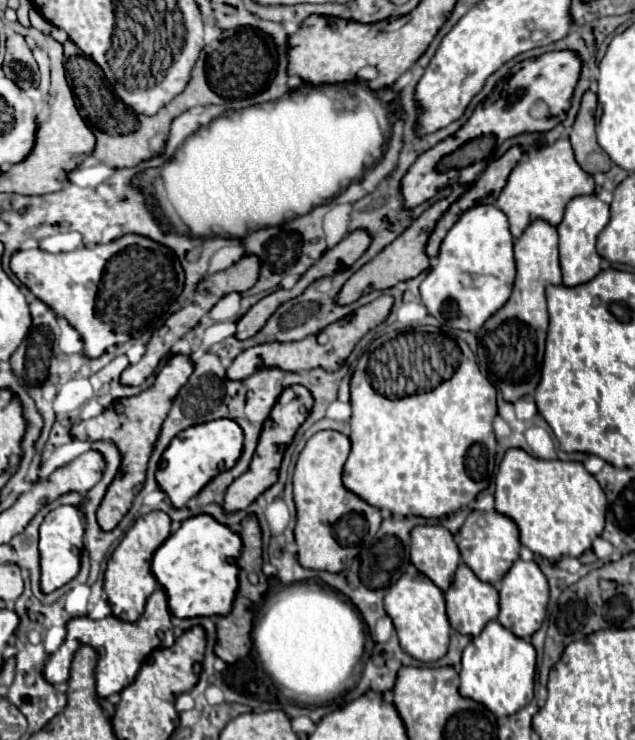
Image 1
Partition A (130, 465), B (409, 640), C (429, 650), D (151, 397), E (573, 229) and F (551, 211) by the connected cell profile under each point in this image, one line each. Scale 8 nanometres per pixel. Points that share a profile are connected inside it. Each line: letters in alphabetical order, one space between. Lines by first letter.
A D
B C
E
F

